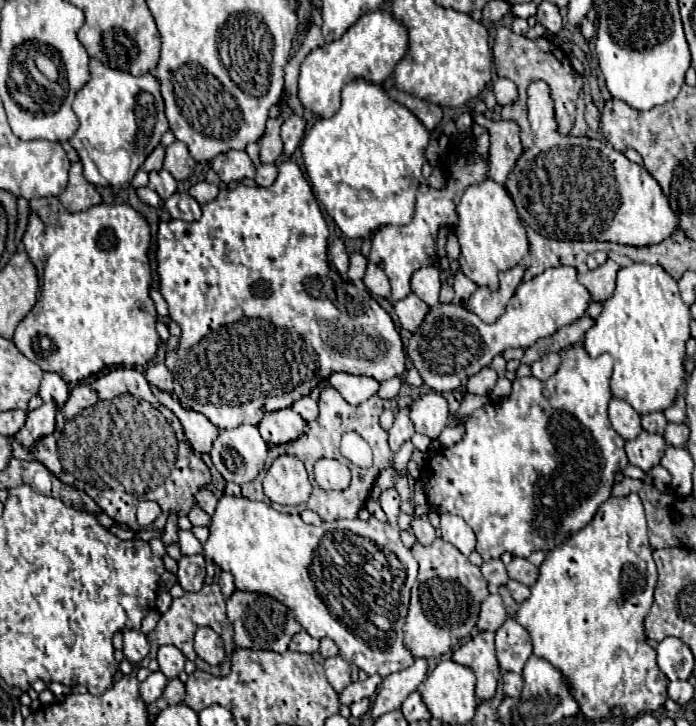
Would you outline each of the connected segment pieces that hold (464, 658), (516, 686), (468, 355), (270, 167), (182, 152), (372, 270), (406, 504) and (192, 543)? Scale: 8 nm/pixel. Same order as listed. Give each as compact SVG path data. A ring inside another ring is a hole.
M480 632L470 642L460 646L452 660L464 666L470 666L476 676L476 696L482 700L490 700L496 692L496 684L500 680L500 666L496 660L496 648L494 648L494 634L492 632Z
M504 672L502 674L502 686L504 686L504 692L510 696L510 698L518 698L520 696L520 690L522 690L522 676L516 674L516 672Z
M574 266L548 268L540 276L518 286L506 312L494 324L482 322L464 306L440 304L438 308L432 308L408 342L408 356L414 368L422 374L424 384L432 390L456 390L462 386L464 378L480 372L506 348L530 348L538 338L552 336L552 332L582 318L590 302L592 296L578 282Z
M260 164L254 180L258 186L270 186L276 180L276 176L278 176L276 164Z
M174 140L168 148L166 148L166 156L164 156L164 170L168 170L176 180L186 180L192 170L194 170L196 162L192 160L188 148L180 142Z
M368 262L366 274L364 274L364 284L372 296L390 298L390 284L388 284L388 278L380 266Z
M407 477L399 478L394 486L398 490L401 499L401 511L410 513L413 506L410 502L411 489Z
M178 532L178 536L180 536L178 544L180 544L182 554L186 554L186 556L192 554L194 556L194 554L202 552L202 544L200 544L200 540L192 532Z

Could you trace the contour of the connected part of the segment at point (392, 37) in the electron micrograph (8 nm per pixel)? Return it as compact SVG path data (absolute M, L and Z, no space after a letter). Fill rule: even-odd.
M376 10L362 14L356 24L352 24L340 40L324 44L312 50L300 66L298 98L306 110L314 116L330 118L340 108L340 90L352 80L372 80L374 84L386 82L394 66L404 58L408 50L406 28L394 20L394 16Z

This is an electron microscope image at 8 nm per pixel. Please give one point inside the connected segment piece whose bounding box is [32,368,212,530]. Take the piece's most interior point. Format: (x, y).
(114, 438)

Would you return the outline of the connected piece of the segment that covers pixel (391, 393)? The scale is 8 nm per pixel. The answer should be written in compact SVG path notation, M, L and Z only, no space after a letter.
M395 376L392 380L384 380L384 382L380 384L378 396L380 396L382 400L386 400L386 398L394 398L394 396L399 393L401 386L402 381L398 376Z

